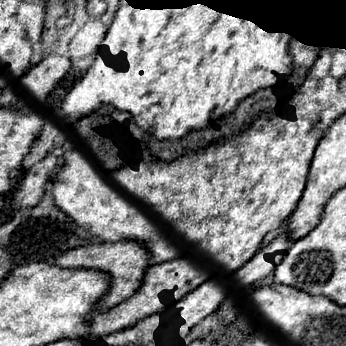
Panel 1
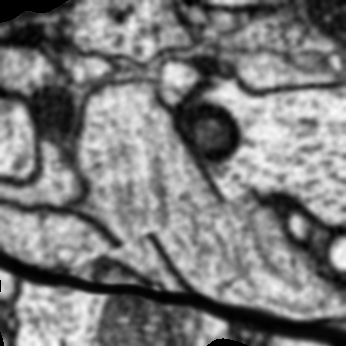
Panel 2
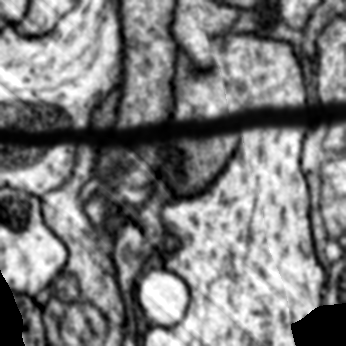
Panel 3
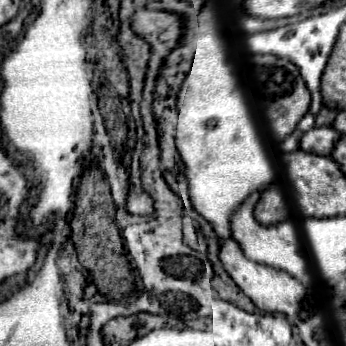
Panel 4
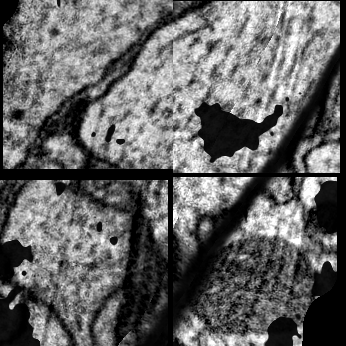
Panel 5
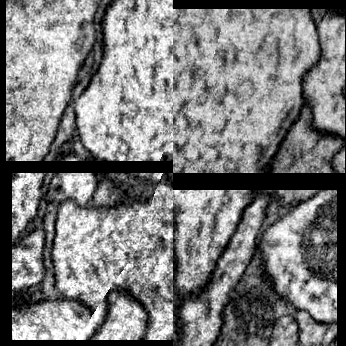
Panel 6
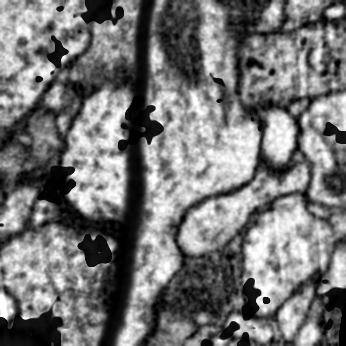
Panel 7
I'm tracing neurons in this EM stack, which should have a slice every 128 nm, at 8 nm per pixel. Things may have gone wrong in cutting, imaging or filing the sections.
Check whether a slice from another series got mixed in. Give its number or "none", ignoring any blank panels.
4

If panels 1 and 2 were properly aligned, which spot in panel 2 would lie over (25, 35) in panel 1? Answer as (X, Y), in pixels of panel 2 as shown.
(278, 1)

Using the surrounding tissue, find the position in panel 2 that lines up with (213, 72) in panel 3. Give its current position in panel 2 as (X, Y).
(63, 170)

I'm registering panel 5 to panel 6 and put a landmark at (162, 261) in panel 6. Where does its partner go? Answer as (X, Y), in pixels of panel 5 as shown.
(82, 299)

